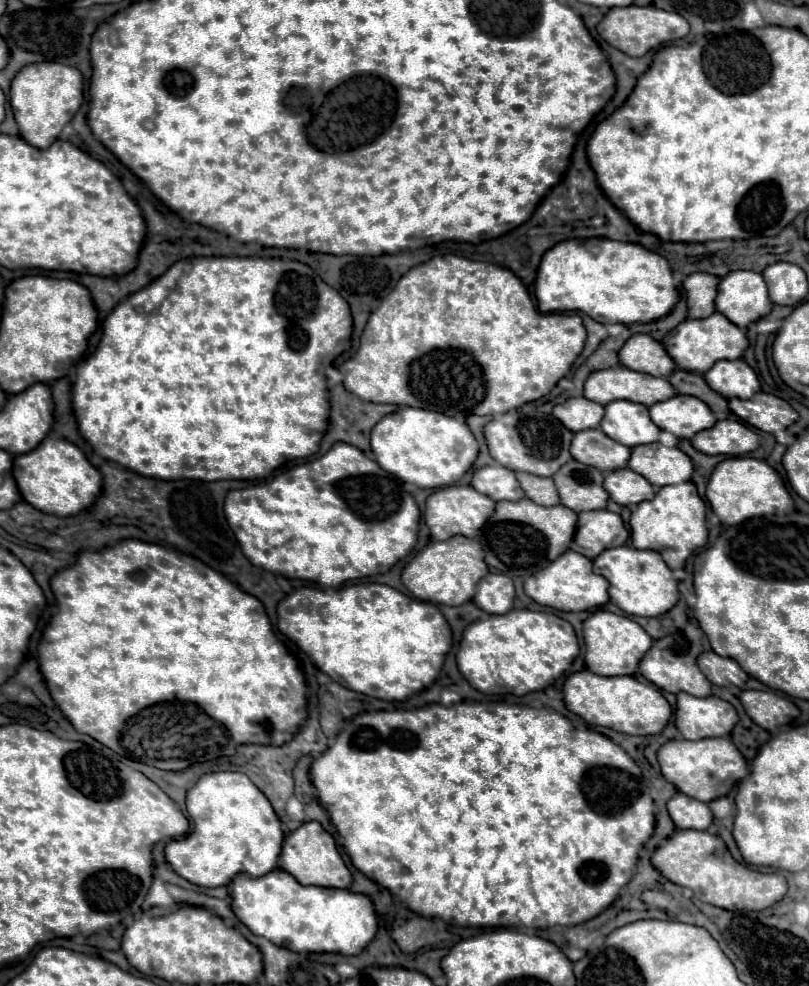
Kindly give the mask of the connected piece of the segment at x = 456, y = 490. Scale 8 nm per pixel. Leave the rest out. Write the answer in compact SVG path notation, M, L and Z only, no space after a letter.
M451 485L437 489L427 497L427 507L425 507L425 523L431 531L433 541L447 541L455 535L465 535L465 537L475 537L475 533L487 523L487 519L495 513L495 501L489 499L487 495L475 491L471 485Z

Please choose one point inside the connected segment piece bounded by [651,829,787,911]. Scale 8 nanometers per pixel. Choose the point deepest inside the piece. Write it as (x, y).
(700, 860)

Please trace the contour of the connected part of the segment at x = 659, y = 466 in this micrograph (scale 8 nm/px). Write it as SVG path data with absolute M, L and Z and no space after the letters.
M661 443L633 447L629 469L647 477L655 487L683 483L693 475L691 459L679 447L665 447Z

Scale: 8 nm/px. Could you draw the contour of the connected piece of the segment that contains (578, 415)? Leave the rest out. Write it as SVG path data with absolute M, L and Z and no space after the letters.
M573 397L573 399L567 399L563 405L555 405L553 415L559 421L563 421L563 425L567 425L567 429L571 429L575 433L575 431L599 427L599 423L605 415L605 409L599 403L589 401L585 397Z

